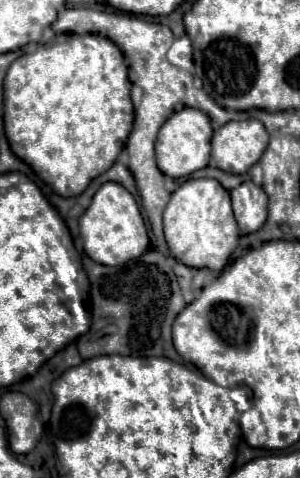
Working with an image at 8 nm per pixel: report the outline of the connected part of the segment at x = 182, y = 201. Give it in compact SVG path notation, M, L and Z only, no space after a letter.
M212 178L186 180L176 192L172 192L170 202L164 208L164 234L170 254L178 262L190 268L222 270L240 238L228 190Z

